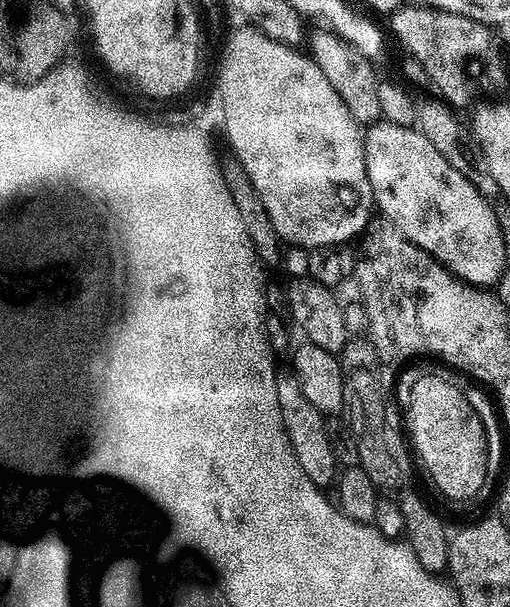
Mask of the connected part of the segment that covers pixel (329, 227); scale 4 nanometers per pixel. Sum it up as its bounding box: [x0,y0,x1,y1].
[218,25,374,249]

